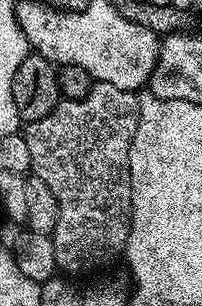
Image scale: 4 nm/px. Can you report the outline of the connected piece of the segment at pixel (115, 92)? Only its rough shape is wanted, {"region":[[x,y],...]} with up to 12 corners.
{"region":[[95,82],[26,123],[64,275],[126,247],[140,95]]}

